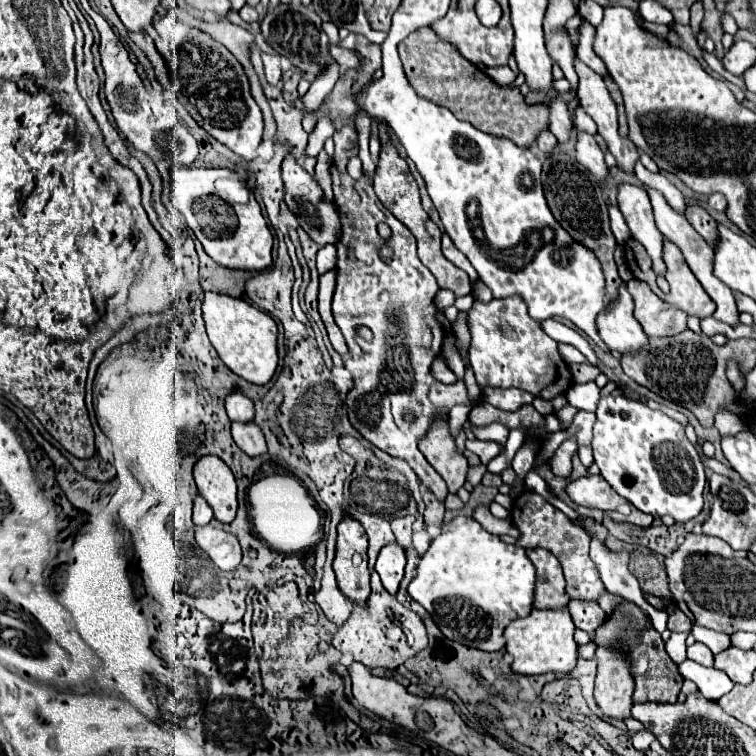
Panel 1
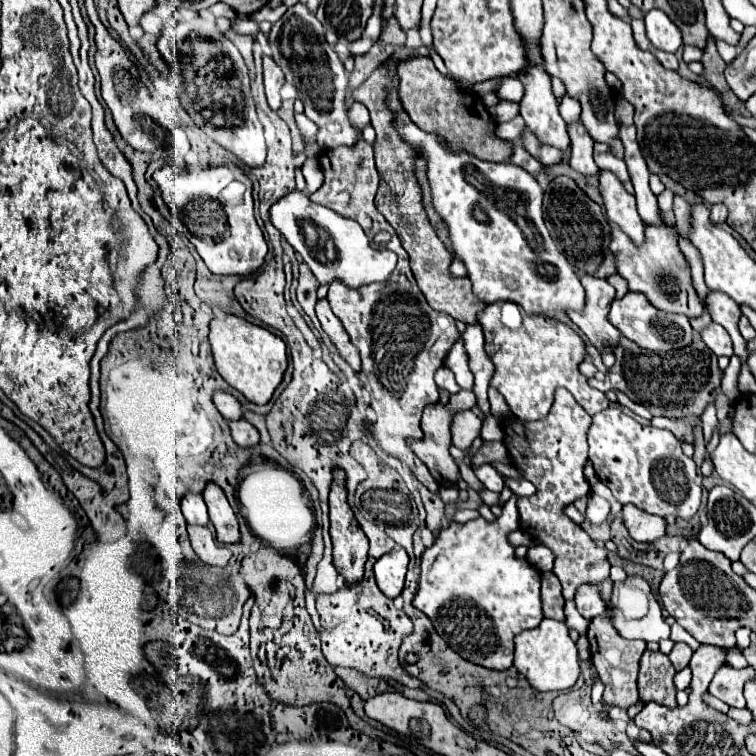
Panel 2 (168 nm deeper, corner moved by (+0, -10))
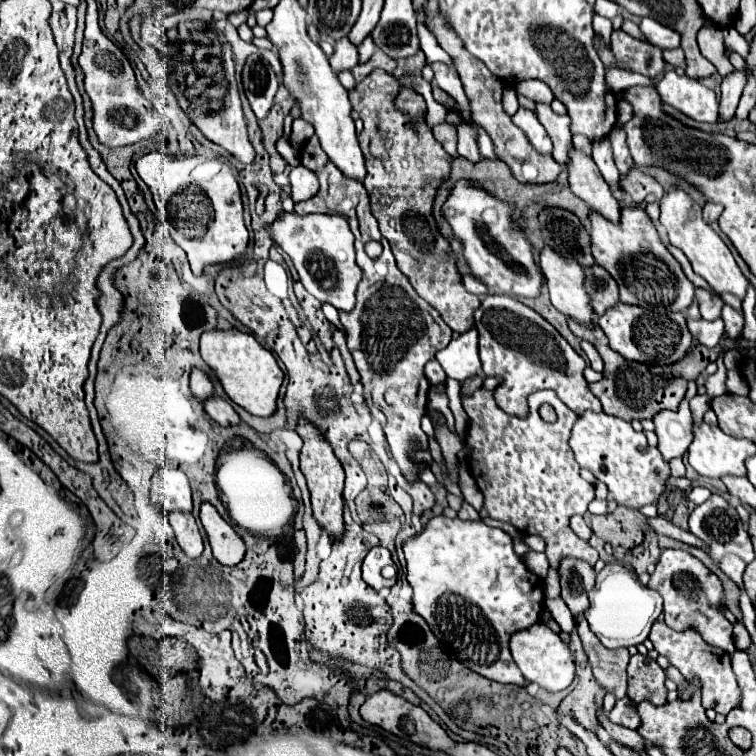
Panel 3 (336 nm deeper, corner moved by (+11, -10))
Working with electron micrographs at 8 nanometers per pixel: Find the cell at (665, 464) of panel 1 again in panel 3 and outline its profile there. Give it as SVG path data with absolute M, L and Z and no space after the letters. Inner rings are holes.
M586 412L578 416L572 428L570 446L576 454L578 464L582 468L588 468L600 482L608 486L608 492L618 502L618 506L634 510L640 510L648 504L658 506L670 480L670 464L662 458L658 448L648 444L644 432L636 432L622 418L604 412Z

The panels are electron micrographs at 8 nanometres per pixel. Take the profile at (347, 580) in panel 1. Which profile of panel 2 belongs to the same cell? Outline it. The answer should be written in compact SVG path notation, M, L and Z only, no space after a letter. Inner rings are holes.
M341 468L333 472L333 482L329 492L329 520L331 520L331 540L333 540L333 564L337 566L337 570L343 574L347 582L359 582L359 578L363 578L363 566L367 562L369 540L347 504L345 472Z

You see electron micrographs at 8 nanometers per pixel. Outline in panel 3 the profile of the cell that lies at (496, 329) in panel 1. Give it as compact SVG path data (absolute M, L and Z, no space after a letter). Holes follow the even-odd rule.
M488 294L482 298L474 318L480 336L482 370L486 376L502 380L494 390L494 398L506 414L524 418L528 410L528 394L546 388L554 390L558 398L576 414L584 414L586 410L602 412L600 400L590 392L588 382L582 376L586 362L538 312L524 306L516 298Z

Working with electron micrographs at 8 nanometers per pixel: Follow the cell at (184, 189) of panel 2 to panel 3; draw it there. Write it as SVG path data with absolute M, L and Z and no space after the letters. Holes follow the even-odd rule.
M152 152L142 156L136 162L136 170L140 178L146 180L148 188L154 194L156 206L166 222L170 222L176 232L172 234L174 242L188 254L190 268L194 276L200 276L206 266L210 264L228 264L236 258L240 258L248 248L248 230L244 226L244 210L242 210L242 196L240 186L230 170L228 162L220 160L206 160L206 158L176 158L172 154L164 152Z

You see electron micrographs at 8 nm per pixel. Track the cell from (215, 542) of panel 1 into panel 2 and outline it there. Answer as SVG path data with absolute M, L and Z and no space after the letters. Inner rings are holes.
M189 524L187 532L189 532L189 540L191 540L191 546L193 546L195 554L205 564L221 566L221 568L227 566L227 562L231 558L231 552L221 542L217 542L217 538L213 538L209 528L205 528L205 526L191 526Z

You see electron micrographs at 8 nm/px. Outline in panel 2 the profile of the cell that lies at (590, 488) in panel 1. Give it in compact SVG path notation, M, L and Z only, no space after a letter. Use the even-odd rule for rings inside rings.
M631 504L623 506L623 520L631 538L639 542L653 542L667 532L667 520L651 516Z

